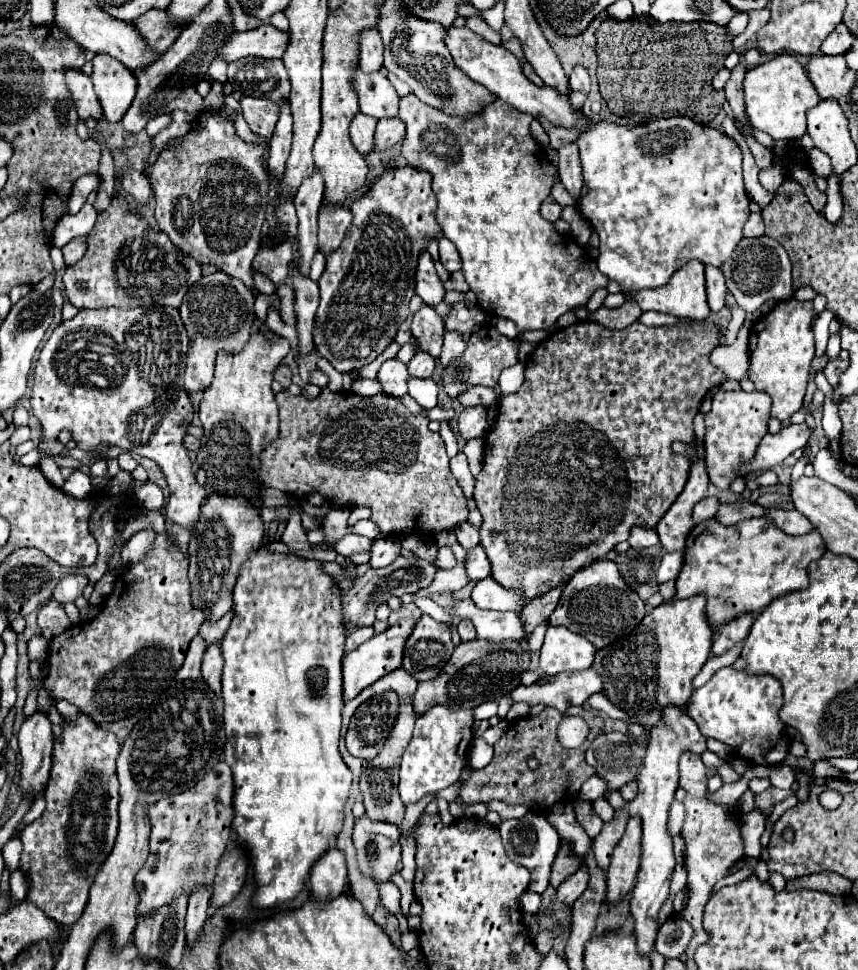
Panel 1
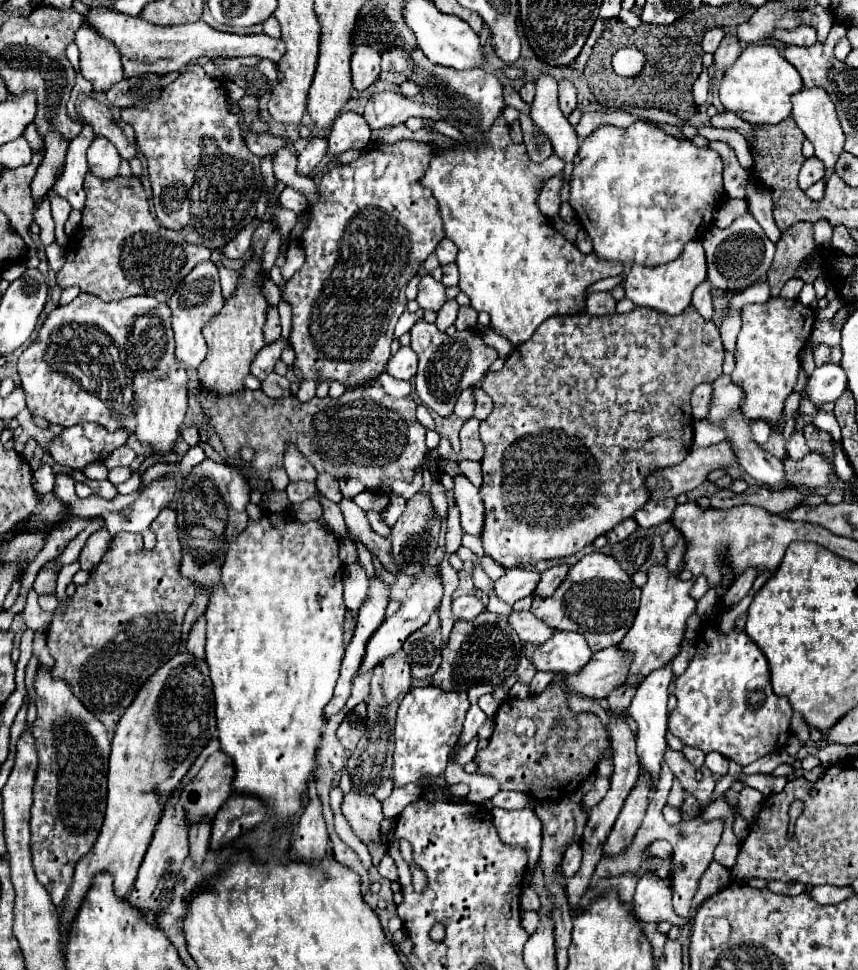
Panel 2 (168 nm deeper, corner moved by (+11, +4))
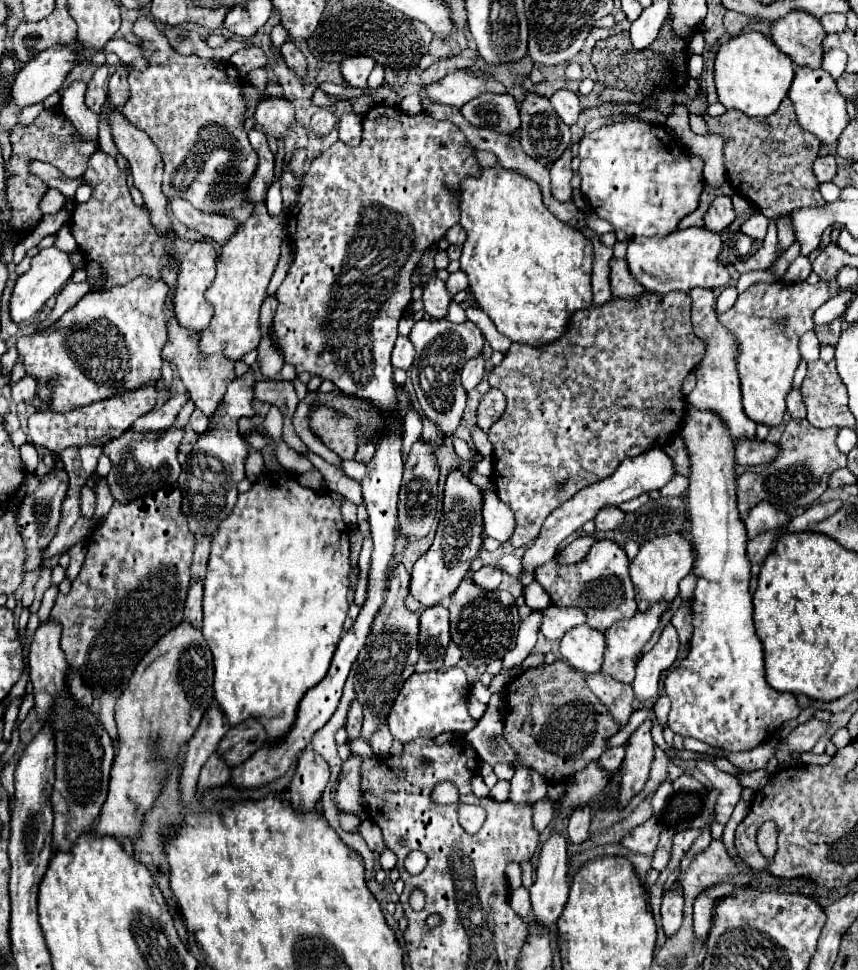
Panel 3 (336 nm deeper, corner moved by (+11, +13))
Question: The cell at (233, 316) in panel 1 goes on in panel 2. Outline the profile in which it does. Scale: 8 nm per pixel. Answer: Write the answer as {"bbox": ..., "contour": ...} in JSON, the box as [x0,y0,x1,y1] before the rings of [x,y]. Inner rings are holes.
{"bbox":[168,260,224,370],"contour":[[[206,260],[200,262],[176,288],[176,292],[172,294],[172,298],[168,300],[168,306],[172,310],[172,328],[174,328],[174,336],[176,336],[176,360],[184,366],[184,370],[196,370],[204,356],[206,344],[204,340],[200,340],[202,328],[212,322],[212,318],[218,316],[218,312],[224,306],[224,296],[220,290],[220,276],[218,276],[218,268]]]}

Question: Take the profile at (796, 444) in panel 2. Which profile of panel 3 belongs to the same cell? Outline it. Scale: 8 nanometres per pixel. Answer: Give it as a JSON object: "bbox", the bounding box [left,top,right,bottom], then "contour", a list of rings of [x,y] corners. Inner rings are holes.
{"bbox":[786,389,806,417],"contour":[[[790,389],[790,393],[786,395],[786,407],[792,417],[806,417],[806,405],[800,389]]]}

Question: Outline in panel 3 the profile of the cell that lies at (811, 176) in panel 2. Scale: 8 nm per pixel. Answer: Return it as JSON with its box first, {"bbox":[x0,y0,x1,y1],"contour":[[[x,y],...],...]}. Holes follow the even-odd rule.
{"bbox":[814,155,836,183],"contour":[[[834,155],[818,157],[816,163],[814,163],[814,173],[816,173],[816,179],[820,183],[830,183],[836,177],[836,161],[834,161]]]}

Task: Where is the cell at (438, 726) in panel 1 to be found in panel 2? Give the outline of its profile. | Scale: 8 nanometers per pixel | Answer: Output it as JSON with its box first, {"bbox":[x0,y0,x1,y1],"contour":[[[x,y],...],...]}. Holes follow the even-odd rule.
{"bbox":[394,686,468,786],"contour":[[[424,686],[412,688],[404,696],[394,726],[394,786],[420,782],[426,776],[440,776],[446,770],[450,750],[458,744],[468,708],[466,692],[442,692],[440,688]]]}

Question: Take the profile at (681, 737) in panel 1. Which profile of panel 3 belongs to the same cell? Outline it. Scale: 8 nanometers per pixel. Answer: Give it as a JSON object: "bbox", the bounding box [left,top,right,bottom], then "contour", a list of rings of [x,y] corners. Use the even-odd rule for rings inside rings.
{"bbox":[632,625,678,699],"contour":[[[666,625],[658,643],[640,659],[636,667],[636,679],[632,683],[638,699],[658,699],[658,685],[662,671],[670,669],[678,655],[678,633],[672,625]]]}

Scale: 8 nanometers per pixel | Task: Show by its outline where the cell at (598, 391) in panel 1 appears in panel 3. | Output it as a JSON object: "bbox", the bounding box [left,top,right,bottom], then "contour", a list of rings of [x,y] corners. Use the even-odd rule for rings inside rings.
{"bbox":[488,291,704,547],"contour":[[[678,291],[666,293],[666,295],[648,293],[648,295],[640,297],[640,301],[612,299],[602,307],[590,307],[586,311],[578,311],[576,315],[572,315],[572,323],[570,323],[568,331],[558,341],[554,341],[546,347],[532,347],[532,345],[522,345],[522,343],[512,343],[510,345],[510,349],[504,355],[502,363],[498,367],[494,367],[494,371],[490,373],[490,385],[500,389],[506,395],[508,407],[504,411],[504,417],[500,417],[500,421],[490,429],[488,437],[490,437],[492,447],[494,447],[494,475],[492,475],[492,481],[496,485],[496,495],[516,515],[516,529],[514,529],[514,535],[510,537],[510,543],[514,547],[524,547],[524,545],[532,543],[536,539],[536,533],[540,533],[540,527],[542,527],[544,519],[558,505],[572,499],[572,495],[576,495],[580,489],[610,477],[614,473],[614,469],[624,459],[640,455],[640,453],[644,453],[652,447],[662,447],[678,433],[682,417],[684,417],[684,397],[680,393],[680,387],[682,387],[684,377],[700,363],[702,353],[704,353],[704,343],[700,339],[696,339],[696,335],[692,333],[690,295],[688,293],[678,293]],[[560,481],[566,481],[566,485],[560,487]]]}

